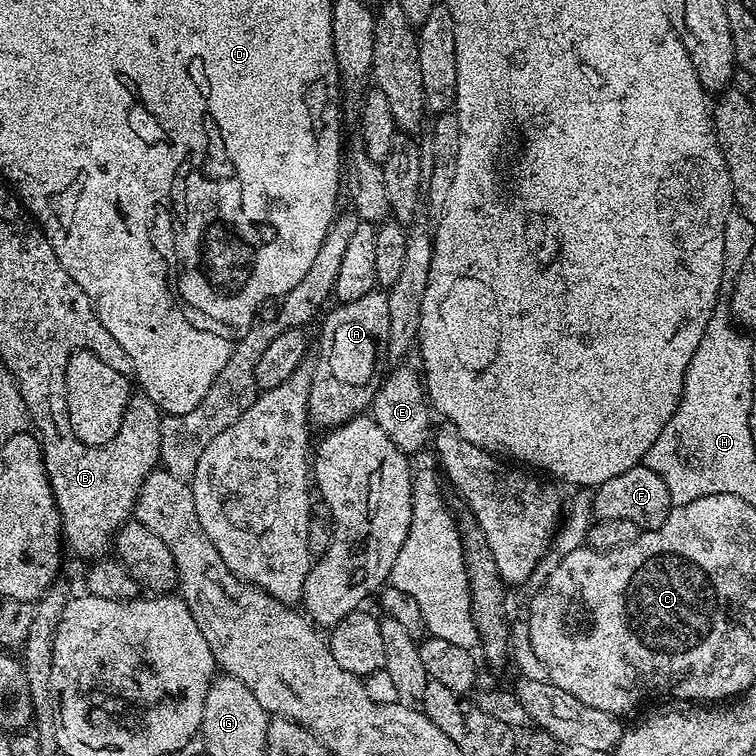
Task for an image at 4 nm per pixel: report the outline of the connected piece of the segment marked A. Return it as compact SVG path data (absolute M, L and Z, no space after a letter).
M374 290L335 307L320 328L320 353L312 364L308 419L321 430L337 428L371 409L372 399L380 389L380 363L385 363L390 338L387 291Z

